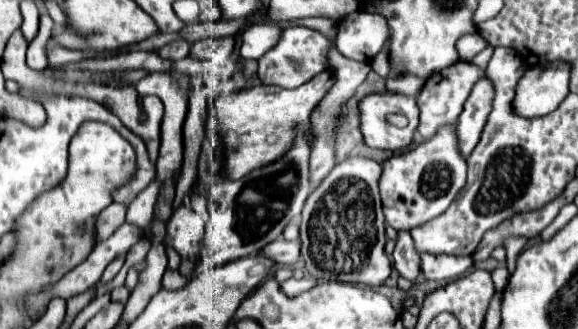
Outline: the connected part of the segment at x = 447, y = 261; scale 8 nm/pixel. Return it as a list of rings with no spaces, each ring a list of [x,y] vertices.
[[[420,254],[422,272],[428,280],[446,280],[458,278],[472,268],[470,256],[444,256],[444,254]]]

